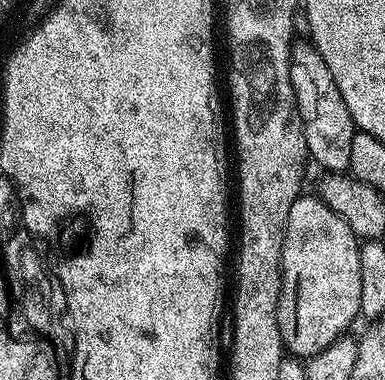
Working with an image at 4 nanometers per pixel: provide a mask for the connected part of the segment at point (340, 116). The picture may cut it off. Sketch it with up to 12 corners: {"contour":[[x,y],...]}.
{"contour":[[314,44],[292,47],[308,157],[346,173],[357,129]]}

